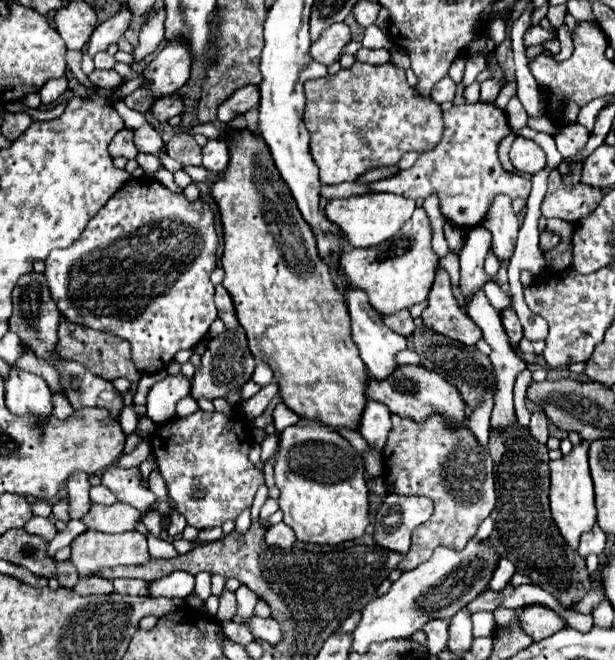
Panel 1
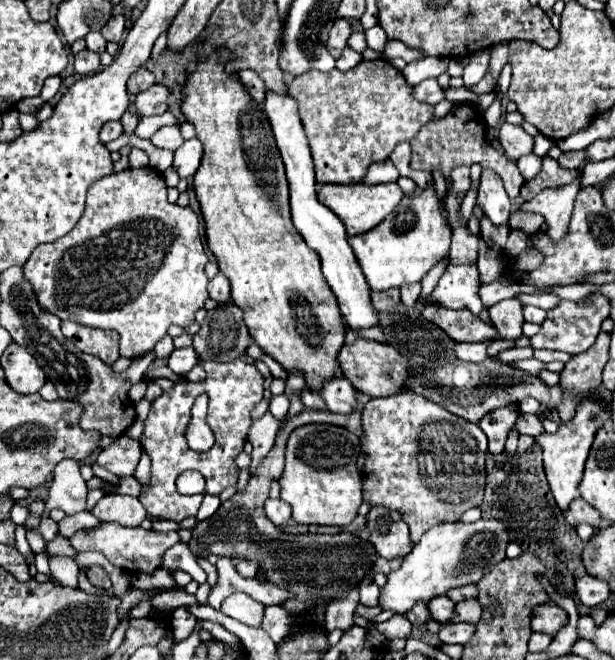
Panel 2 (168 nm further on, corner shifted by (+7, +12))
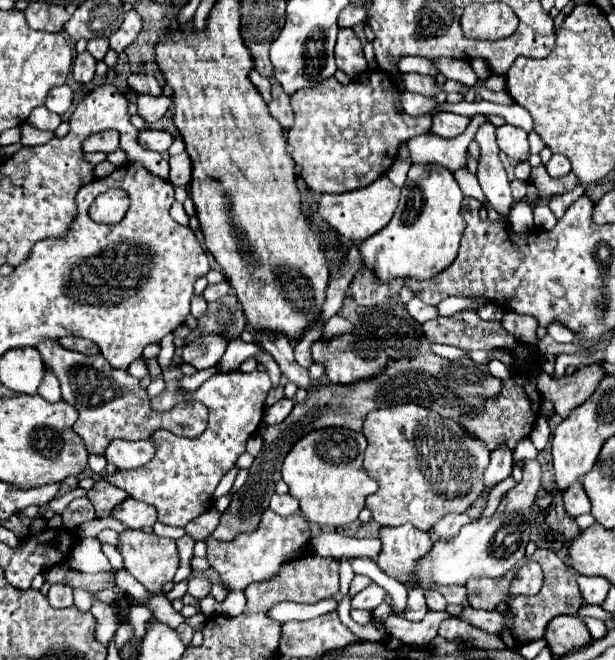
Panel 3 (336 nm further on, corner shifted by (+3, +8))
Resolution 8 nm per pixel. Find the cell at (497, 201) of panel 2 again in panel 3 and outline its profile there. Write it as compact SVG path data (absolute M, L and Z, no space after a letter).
M484 122L474 140L480 146L480 158L478 158L478 182L488 198L488 202L492 204L492 208L506 216L514 204L512 194L510 194L510 182L506 176L506 170L500 162L500 150L496 144L496 136L494 136L494 126L490 122Z

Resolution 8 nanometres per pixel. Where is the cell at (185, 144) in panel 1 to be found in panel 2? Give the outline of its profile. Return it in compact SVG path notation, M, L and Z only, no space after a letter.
M162 126L152 138L150 142L158 148L168 148L168 150L176 150L180 148L180 144L184 144L182 132L178 126Z

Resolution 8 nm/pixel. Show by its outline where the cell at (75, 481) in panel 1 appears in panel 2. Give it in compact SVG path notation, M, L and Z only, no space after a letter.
M66 458L58 462L58 466L54 468L45 511L50 512L53 508L57 508L68 516L84 511L87 494L86 482L80 476L80 462Z

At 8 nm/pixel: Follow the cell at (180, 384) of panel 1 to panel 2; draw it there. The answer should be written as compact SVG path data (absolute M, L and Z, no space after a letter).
M188 346L188 348L176 348L170 354L170 358L168 358L168 368L174 374L180 374L180 376L188 374L196 364L198 364L198 356L196 356L196 352L194 352L192 346Z

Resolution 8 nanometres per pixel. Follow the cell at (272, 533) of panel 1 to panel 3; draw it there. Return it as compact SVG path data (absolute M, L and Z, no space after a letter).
M274 494L270 498L270 508L280 516L292 516L298 512L298 500L290 494Z

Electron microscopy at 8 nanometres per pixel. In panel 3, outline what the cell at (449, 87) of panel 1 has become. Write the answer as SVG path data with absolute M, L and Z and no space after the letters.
M404 92L400 102L402 102L404 112L408 112L410 116L428 114L436 106L434 98L428 98L428 96L422 96L422 94L414 94L414 92Z

